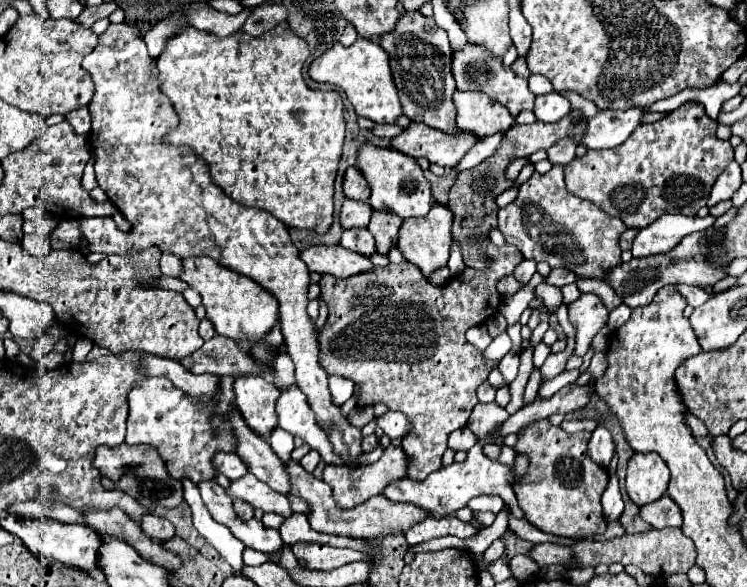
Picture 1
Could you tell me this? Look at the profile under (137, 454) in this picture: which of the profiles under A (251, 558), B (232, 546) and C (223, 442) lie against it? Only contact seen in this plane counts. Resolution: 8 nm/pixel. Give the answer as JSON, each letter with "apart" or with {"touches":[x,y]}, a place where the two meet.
{"A":"apart","B":{"touches":[182,491]},"C":{"touches":[160,458]}}

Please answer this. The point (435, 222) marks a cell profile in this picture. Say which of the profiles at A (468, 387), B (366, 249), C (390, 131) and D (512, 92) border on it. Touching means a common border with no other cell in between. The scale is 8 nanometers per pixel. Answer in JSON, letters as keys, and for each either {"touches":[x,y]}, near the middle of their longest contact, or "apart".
{"A":{"touches":[418,268]},"B":"apart","C":"apart","D":"apart"}

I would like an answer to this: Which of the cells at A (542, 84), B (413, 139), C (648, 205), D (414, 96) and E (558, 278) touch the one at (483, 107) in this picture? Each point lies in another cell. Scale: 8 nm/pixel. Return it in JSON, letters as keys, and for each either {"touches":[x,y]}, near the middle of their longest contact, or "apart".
{"A":"apart","B":{"touches":[470,133]},"C":"apart","D":{"touches":[456,110]},"E":"apart"}

